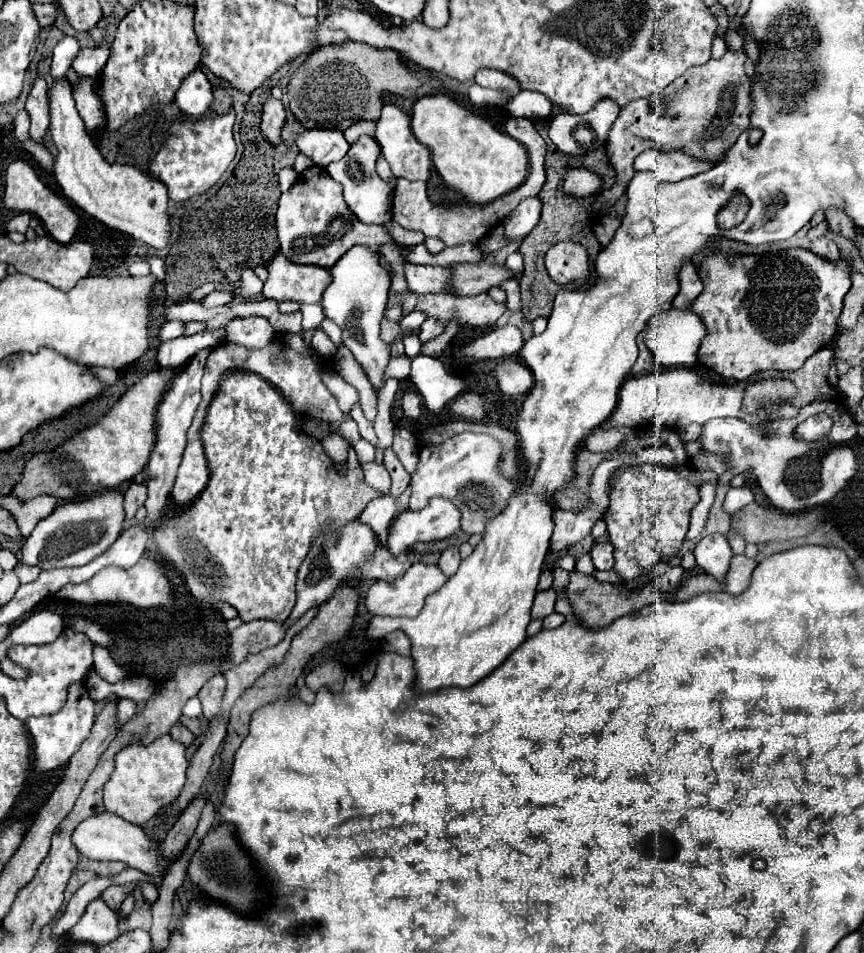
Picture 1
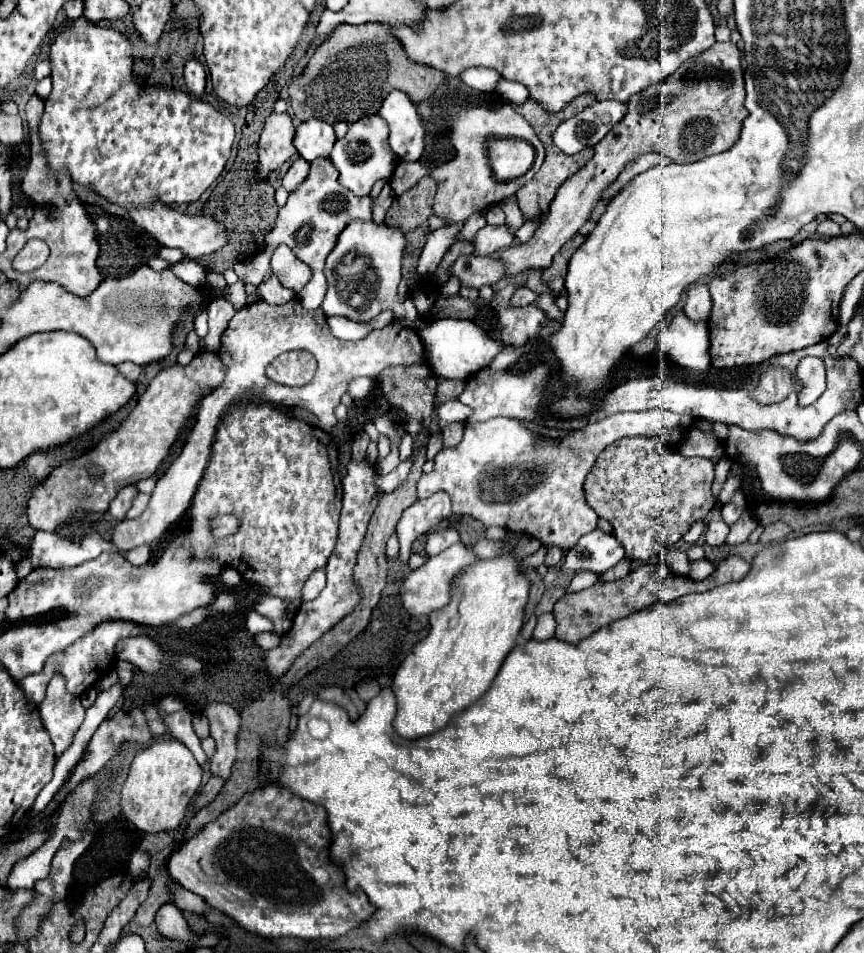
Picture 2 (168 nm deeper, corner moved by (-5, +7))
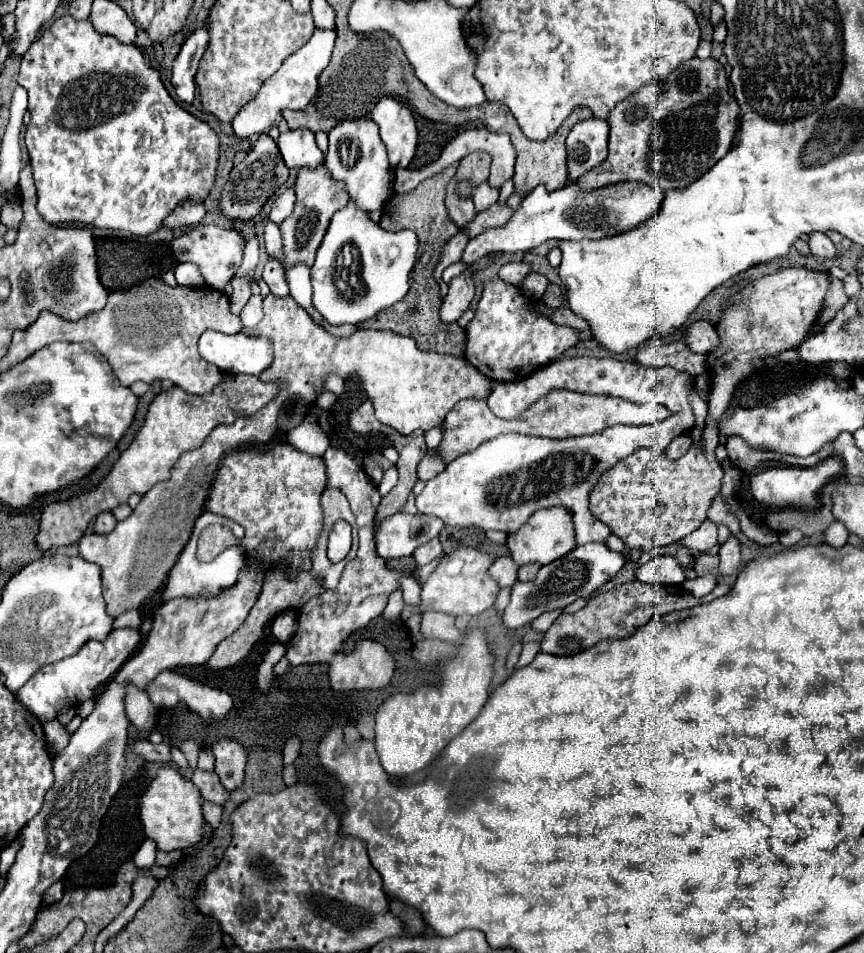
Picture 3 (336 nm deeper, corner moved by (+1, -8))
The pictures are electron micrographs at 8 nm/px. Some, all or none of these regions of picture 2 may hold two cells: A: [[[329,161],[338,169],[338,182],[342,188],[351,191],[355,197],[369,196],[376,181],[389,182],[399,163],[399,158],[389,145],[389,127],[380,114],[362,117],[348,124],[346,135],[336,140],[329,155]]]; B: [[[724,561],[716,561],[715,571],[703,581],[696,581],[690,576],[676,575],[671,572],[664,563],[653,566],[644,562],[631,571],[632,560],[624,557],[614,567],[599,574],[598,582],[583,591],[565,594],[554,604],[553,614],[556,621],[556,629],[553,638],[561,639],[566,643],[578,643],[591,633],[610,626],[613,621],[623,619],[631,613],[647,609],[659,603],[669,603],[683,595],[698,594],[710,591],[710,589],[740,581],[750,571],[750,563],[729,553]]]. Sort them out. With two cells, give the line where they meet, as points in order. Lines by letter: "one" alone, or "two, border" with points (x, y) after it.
A: one
B: two, border (630, 571), (616, 580), (598, 582)

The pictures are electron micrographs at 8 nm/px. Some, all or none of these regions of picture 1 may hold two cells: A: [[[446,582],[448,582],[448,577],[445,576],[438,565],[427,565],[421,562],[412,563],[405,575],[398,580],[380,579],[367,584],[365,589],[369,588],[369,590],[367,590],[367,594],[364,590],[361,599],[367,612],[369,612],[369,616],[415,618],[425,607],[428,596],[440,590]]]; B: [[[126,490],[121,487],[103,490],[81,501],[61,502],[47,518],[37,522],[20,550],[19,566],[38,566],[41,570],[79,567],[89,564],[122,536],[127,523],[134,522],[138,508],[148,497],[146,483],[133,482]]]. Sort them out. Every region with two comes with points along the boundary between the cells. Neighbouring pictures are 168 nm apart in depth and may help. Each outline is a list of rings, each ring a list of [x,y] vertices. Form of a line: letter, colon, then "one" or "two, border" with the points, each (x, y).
A: one
B: two, border (123, 490), (123, 506), (127, 522)

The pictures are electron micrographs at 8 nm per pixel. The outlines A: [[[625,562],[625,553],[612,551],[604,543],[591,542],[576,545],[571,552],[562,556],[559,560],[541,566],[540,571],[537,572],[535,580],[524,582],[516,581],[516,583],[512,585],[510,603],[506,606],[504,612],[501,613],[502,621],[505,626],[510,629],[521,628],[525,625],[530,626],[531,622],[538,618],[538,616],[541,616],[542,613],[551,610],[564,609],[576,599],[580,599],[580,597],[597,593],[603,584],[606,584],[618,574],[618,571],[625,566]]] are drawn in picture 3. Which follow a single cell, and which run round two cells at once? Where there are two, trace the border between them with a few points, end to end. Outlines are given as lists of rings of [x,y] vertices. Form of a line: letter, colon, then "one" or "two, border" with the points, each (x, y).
A: one

